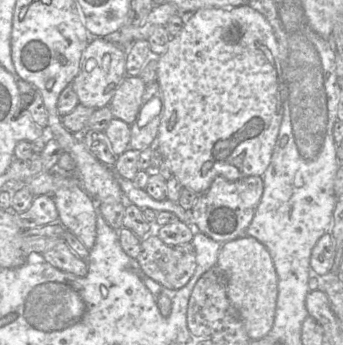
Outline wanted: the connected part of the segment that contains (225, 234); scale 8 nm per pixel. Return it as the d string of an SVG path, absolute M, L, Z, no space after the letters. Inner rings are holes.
M217 176L205 192L198 194L191 209L193 221L200 232L220 243L238 238L251 223L263 189L261 176L246 176L234 181Z

